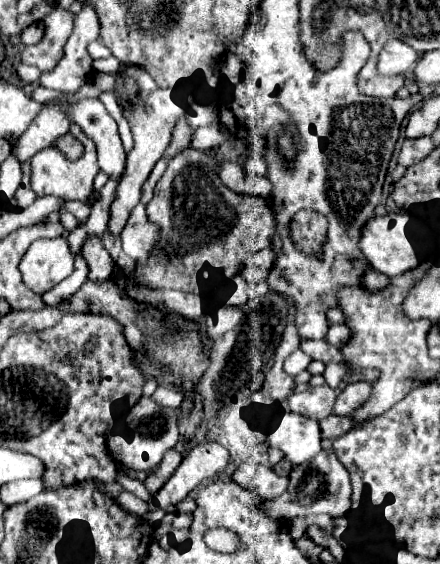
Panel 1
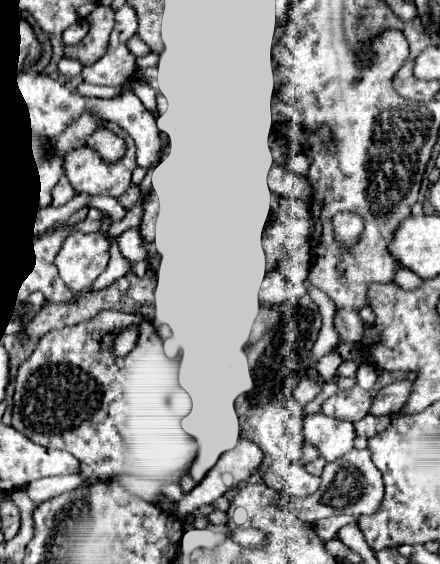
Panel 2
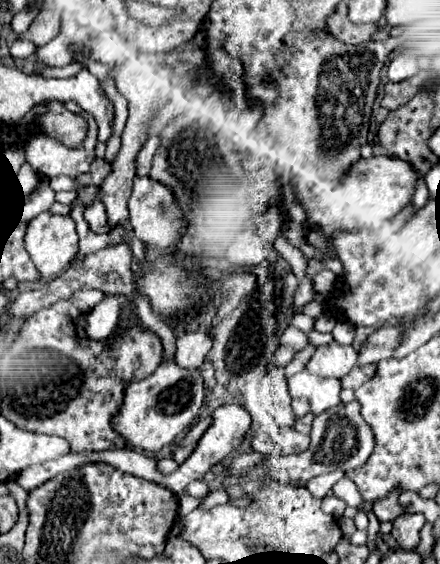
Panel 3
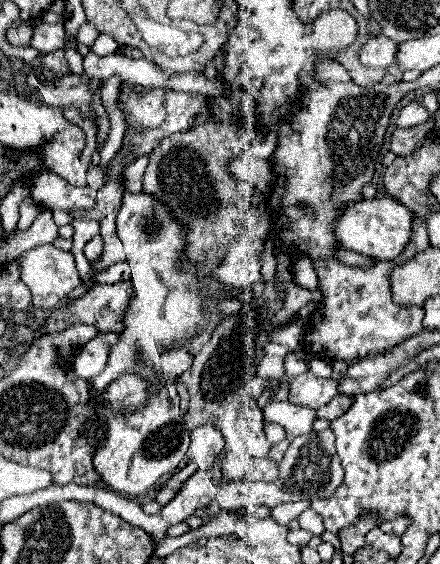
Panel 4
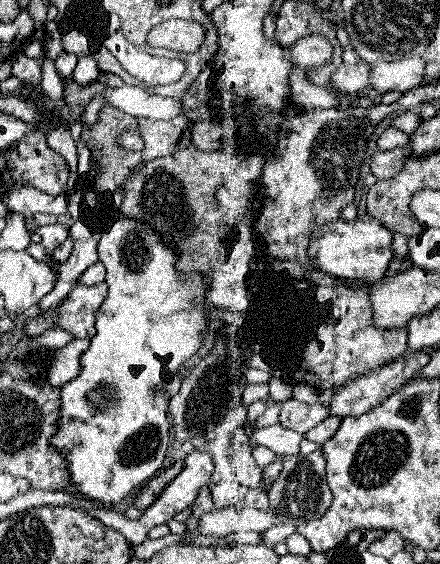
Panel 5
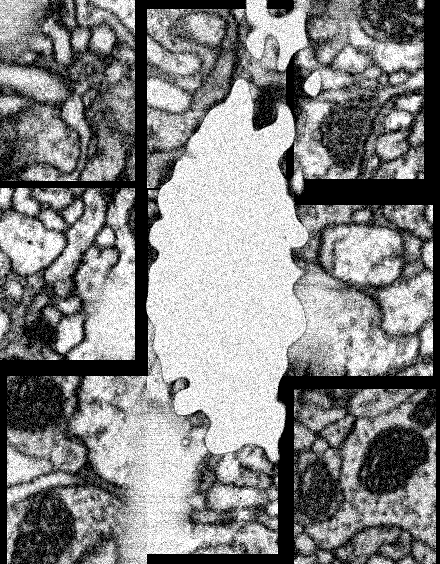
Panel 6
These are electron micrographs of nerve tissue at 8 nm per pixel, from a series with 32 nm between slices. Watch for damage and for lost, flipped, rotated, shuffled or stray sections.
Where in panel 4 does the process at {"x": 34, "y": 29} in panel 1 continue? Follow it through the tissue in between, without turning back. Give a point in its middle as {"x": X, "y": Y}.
{"x": 25, "y": 32}

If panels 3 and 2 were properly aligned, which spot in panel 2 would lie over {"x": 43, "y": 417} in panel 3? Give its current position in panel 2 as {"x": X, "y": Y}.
{"x": 56, "y": 433}

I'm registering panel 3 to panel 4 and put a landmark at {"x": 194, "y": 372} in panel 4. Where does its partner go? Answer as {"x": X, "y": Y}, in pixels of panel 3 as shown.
{"x": 216, "y": 350}

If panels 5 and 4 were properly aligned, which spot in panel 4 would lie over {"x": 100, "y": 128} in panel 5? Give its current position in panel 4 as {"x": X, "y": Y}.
{"x": 119, "y": 99}

